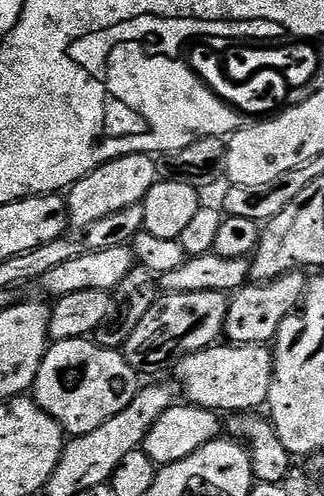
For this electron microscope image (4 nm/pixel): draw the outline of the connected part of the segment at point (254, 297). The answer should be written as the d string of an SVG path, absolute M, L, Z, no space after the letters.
M291 270L271 282L254 282L234 291L226 313L225 341L236 346L264 346L273 343L280 324L301 307L302 299L306 297L308 278L304 275L302 270Z

